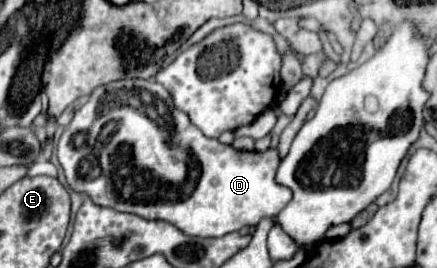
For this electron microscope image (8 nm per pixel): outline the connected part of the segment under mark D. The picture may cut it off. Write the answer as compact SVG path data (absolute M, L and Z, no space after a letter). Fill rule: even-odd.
M123 79L95 89L89 101L75 111L73 121L65 127L57 145L57 157L69 187L87 193L97 205L135 213L143 219L161 219L175 225L185 235L195 237L223 237L245 225L255 227L263 217L277 215L291 201L291 191L275 185L275 171L279 165L277 149L267 149L263 153L237 151L217 139L207 139L195 125L191 125L183 111L173 107L171 95L155 79ZM193 167L197 167L199 177L193 187L185 191Z

